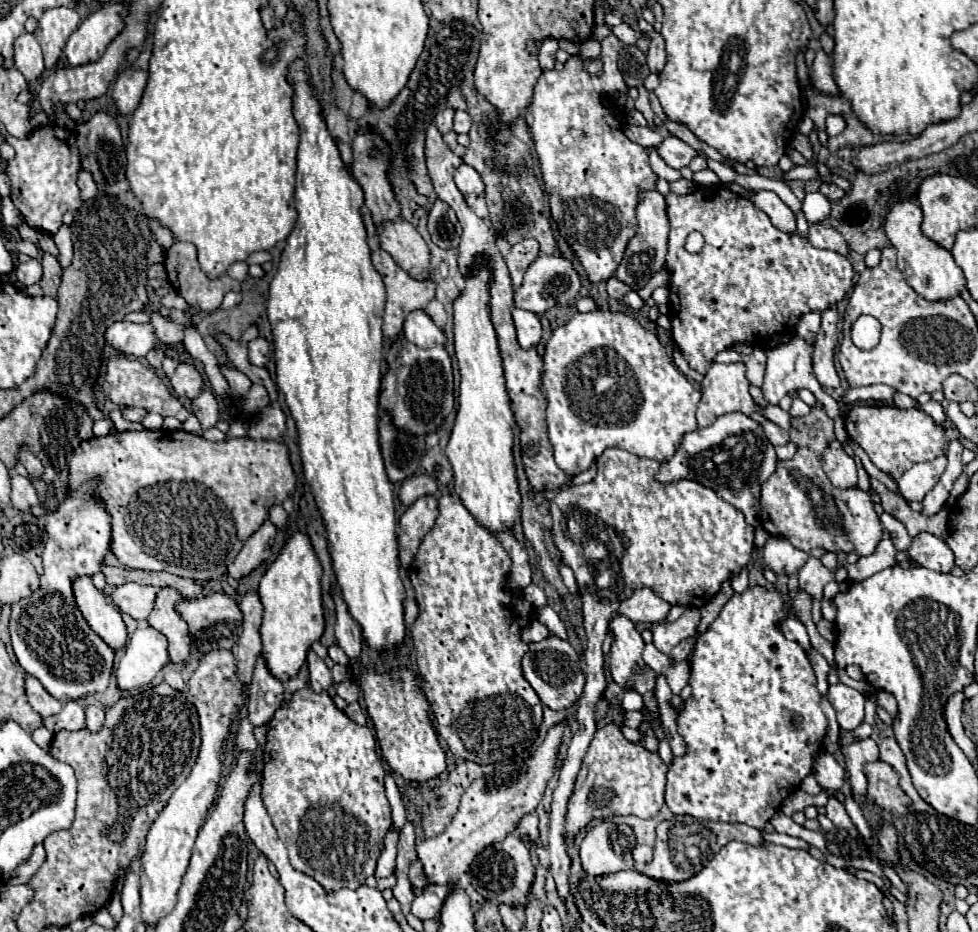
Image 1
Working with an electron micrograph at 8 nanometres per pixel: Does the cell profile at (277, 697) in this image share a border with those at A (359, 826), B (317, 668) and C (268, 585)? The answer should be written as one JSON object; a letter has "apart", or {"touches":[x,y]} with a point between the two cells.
{"A":{"touches":[275,712]},"B":"apart","C":{"touches":[269,668]}}

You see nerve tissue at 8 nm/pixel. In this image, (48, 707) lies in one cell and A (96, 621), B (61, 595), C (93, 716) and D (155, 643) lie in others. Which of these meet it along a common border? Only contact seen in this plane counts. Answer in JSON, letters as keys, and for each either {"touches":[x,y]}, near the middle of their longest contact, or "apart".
{"A":"apart","B":{"touches":[44,688]},"C":"apart","D":"apart"}

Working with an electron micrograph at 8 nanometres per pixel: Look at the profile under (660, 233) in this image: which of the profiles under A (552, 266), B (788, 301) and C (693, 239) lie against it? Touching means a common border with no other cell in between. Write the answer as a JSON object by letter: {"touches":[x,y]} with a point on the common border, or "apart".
{"A":"apart","B":{"touches":[669,230]},"C":"apart"}

